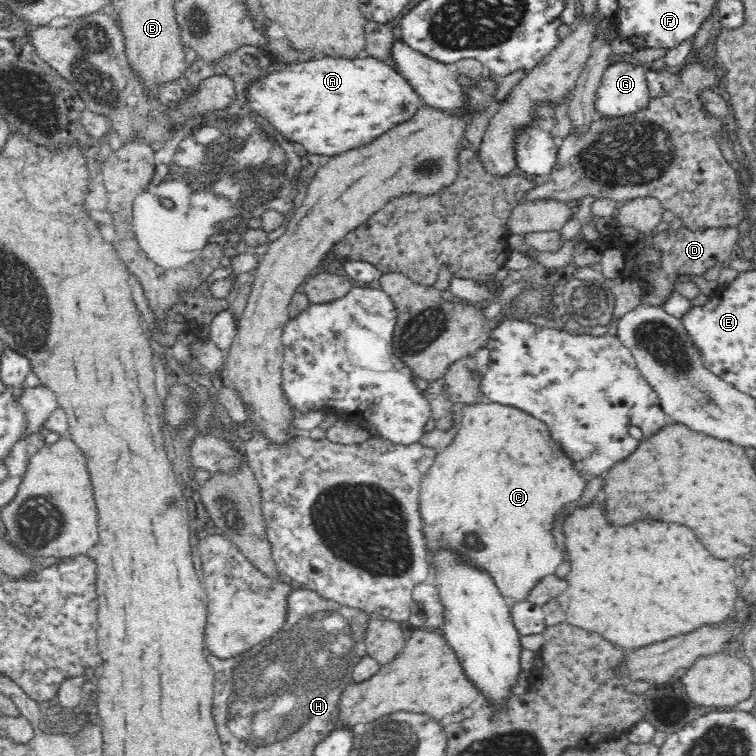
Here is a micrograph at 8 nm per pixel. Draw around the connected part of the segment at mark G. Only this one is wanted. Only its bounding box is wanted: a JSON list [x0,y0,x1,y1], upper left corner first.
[595,60,650,117]

